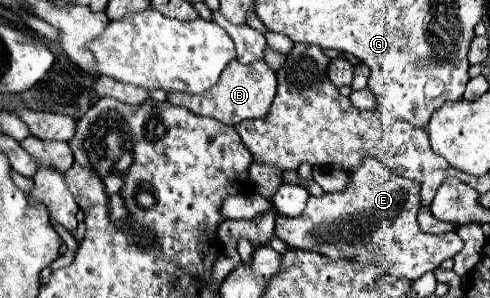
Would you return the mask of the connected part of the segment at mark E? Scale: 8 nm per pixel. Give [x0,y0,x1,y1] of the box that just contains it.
[276,156,464,278]

